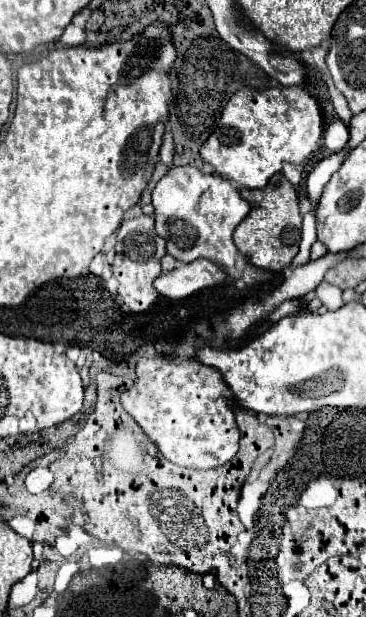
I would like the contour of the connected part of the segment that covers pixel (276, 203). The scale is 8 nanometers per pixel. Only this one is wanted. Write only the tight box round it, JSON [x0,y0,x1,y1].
[234,175,302,271]

